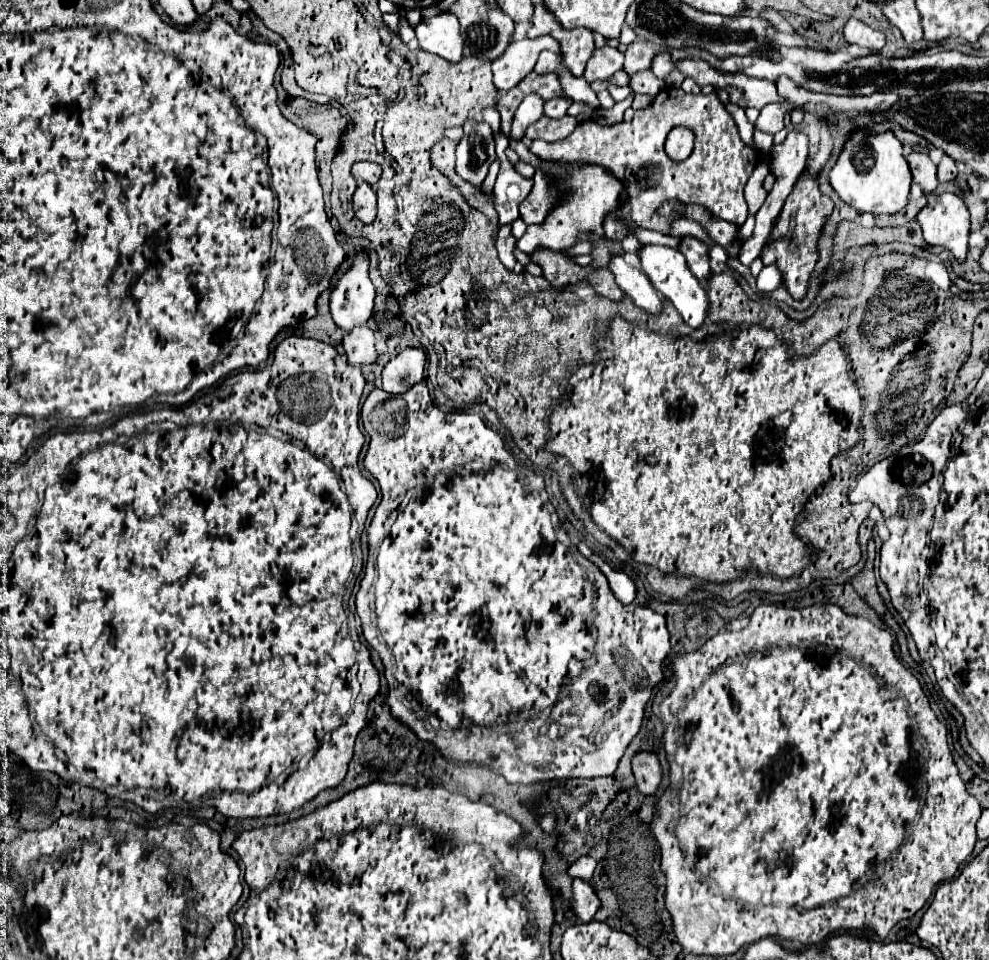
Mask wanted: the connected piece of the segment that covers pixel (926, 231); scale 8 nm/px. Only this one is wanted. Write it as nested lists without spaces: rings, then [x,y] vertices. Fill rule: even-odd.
[[[943,193],[937,197],[937,205],[927,205],[917,221],[923,229],[923,237],[927,245],[939,245],[953,253],[953,257],[963,263],[967,259],[969,249],[969,211],[965,203],[953,195]]]

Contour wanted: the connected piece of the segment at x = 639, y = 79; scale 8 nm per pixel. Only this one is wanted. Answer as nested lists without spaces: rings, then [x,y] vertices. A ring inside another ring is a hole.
[[[645,69],[645,71],[633,73],[629,85],[631,85],[631,89],[641,89],[641,93],[647,93],[647,95],[655,97],[665,87],[665,81],[657,79],[649,69]]]

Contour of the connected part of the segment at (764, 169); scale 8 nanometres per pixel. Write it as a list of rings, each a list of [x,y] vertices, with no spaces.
[[[759,163],[757,169],[753,171],[753,175],[749,177],[747,185],[745,185],[745,201],[749,205],[749,215],[755,215],[761,209],[761,205],[763,205],[763,201],[767,197],[767,191],[761,185],[767,173],[769,173],[769,165]]]

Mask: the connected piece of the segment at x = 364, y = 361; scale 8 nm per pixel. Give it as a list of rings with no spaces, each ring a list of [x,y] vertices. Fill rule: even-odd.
[[[355,327],[351,333],[347,333],[343,337],[343,347],[351,365],[373,365],[379,359],[379,353],[375,349],[375,335],[369,327]]]

